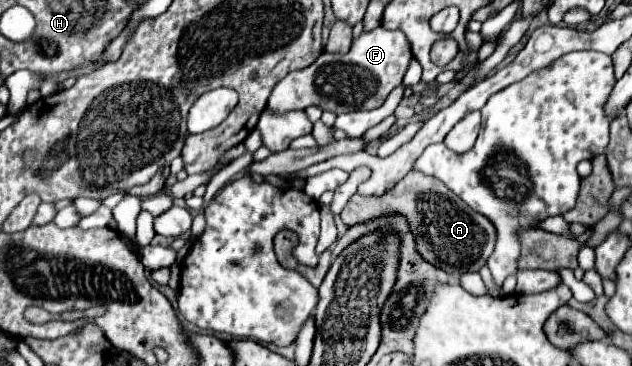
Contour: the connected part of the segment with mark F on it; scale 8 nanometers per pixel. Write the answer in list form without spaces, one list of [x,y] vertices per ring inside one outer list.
[[[383,26],[363,32],[347,54],[329,54],[313,62],[311,68],[289,72],[271,92],[271,110],[305,110],[307,106],[321,106],[335,114],[353,110],[373,110],[379,108],[389,92],[401,86],[403,76],[413,60],[411,44],[401,30],[387,30]]]

